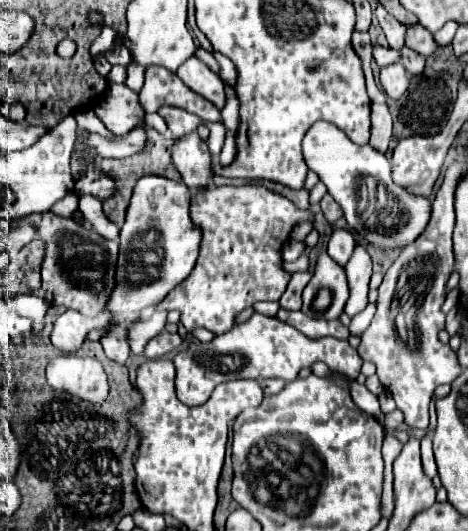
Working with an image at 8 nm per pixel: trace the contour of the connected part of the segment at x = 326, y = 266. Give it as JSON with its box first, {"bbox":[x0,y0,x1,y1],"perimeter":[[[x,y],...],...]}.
{"bbox":[302,252,348,320],"perimeter":[[[328,252],[318,256],[312,280],[304,288],[302,298],[302,312],[310,318],[334,320],[344,312],[344,304],[348,300],[346,272],[328,256]]]}

